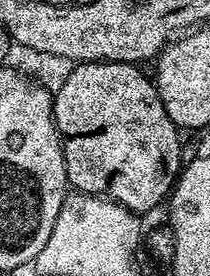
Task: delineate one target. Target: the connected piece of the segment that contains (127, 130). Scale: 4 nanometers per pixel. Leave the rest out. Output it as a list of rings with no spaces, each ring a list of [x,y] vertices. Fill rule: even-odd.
[[[84,61],[73,66],[74,69],[62,81],[62,86],[53,90],[54,122],[58,128],[58,135],[62,138],[62,154],[66,164],[66,180],[71,190],[79,193],[97,193],[99,197],[108,197],[111,201],[120,203],[126,209],[139,215],[146,215],[149,209],[154,209],[158,204],[165,202],[174,188],[180,172],[183,170],[182,141],[178,126],[168,119],[168,111],[164,111],[164,103],[160,103],[158,87],[149,76],[141,73],[138,65],[130,65],[127,61]]]

